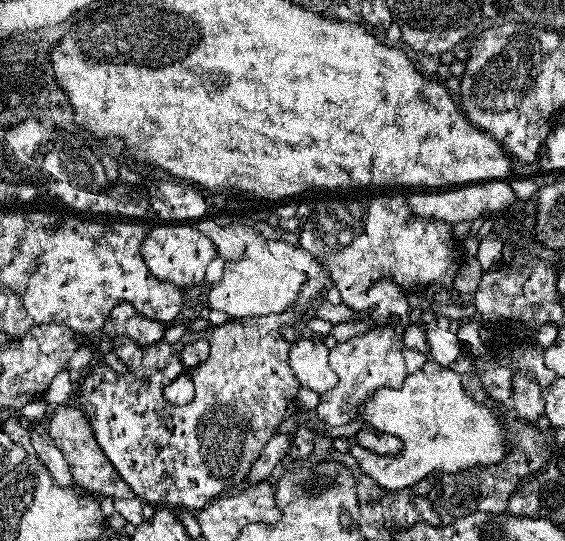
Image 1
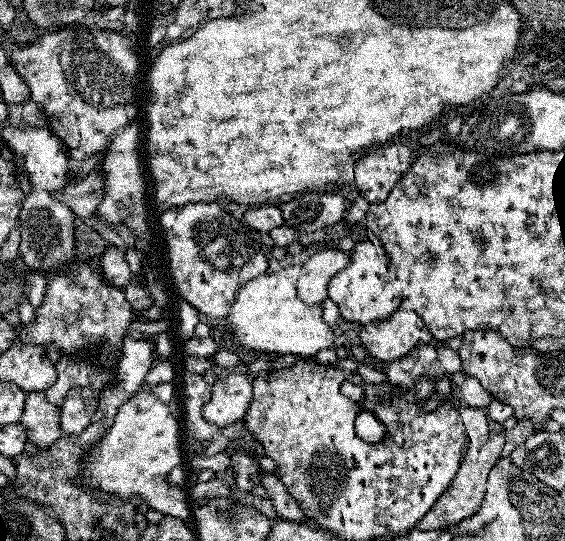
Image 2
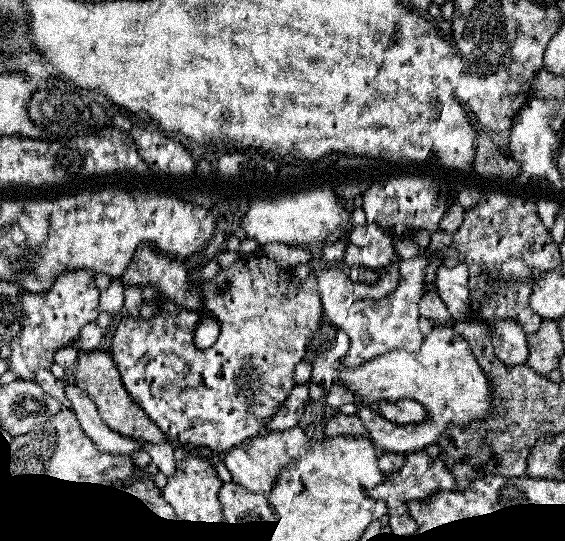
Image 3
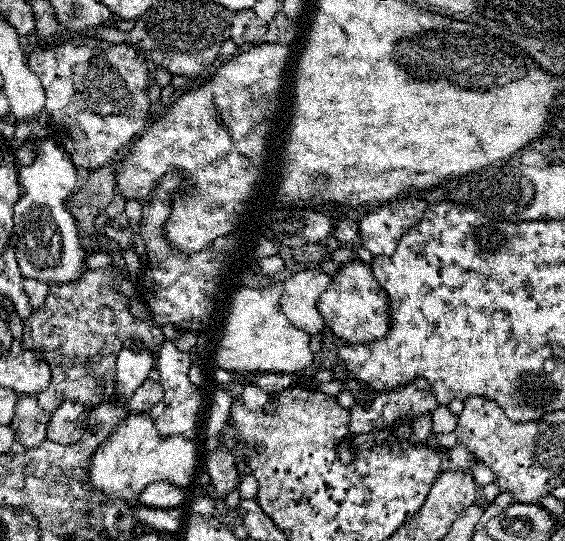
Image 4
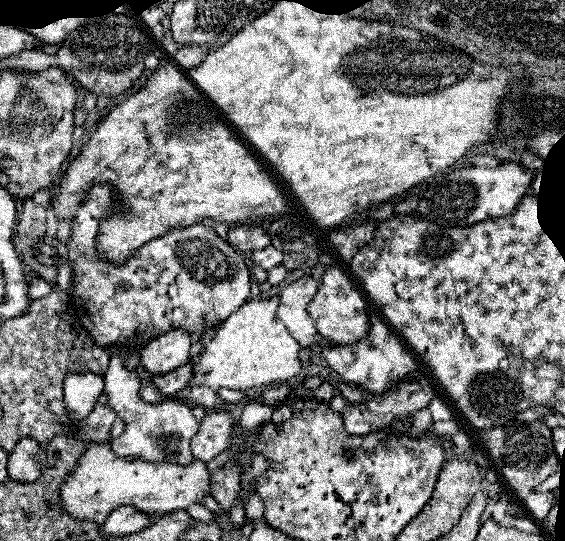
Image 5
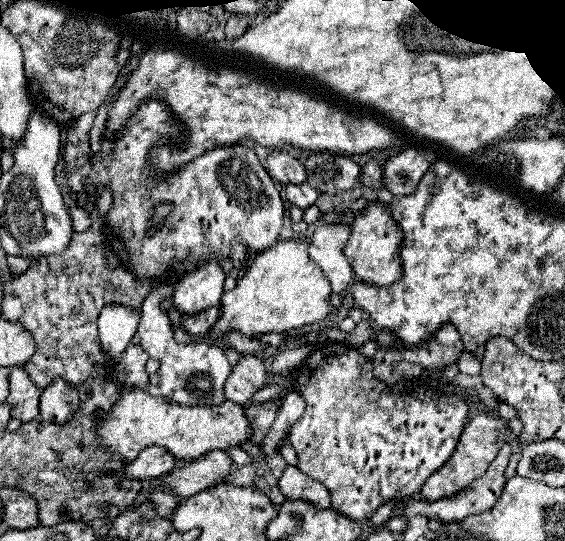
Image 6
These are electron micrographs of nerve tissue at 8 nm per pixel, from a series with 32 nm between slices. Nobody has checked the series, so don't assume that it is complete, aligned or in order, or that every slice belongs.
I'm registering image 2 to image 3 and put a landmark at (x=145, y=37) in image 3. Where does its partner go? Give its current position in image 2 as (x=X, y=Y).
(x=406, y=60)

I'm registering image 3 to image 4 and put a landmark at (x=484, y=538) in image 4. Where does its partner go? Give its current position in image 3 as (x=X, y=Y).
(x=64, y=421)

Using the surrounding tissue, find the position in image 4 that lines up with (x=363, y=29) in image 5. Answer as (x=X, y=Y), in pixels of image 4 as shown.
(x=424, y=17)

